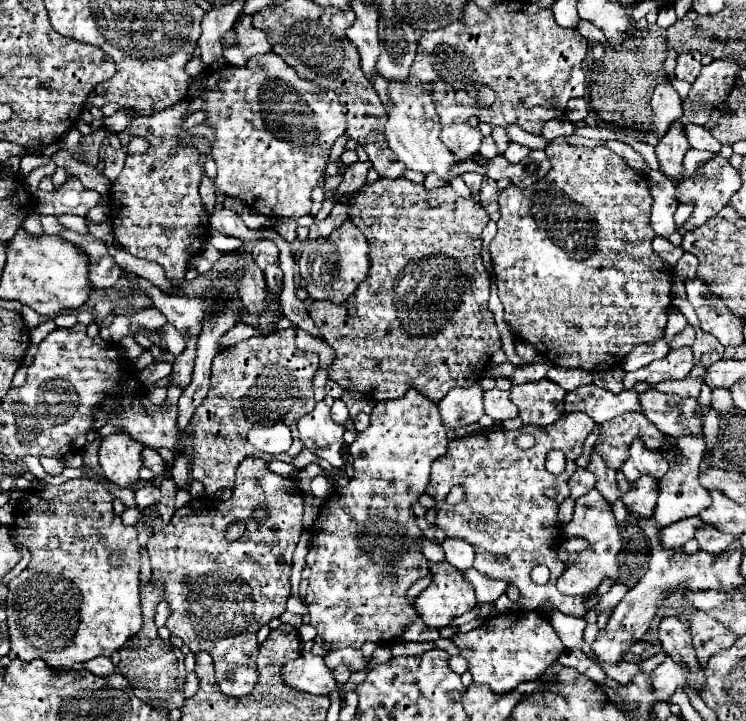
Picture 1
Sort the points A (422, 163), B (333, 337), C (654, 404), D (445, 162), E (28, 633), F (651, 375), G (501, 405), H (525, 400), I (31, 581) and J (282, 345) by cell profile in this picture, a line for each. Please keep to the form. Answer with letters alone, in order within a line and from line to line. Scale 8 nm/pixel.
A D
B
C
E I
F
G
H
J

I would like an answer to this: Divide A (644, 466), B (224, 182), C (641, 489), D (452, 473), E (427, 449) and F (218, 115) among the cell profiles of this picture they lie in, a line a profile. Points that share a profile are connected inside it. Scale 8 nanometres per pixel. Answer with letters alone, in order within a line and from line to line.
A
B F
C
D
E

